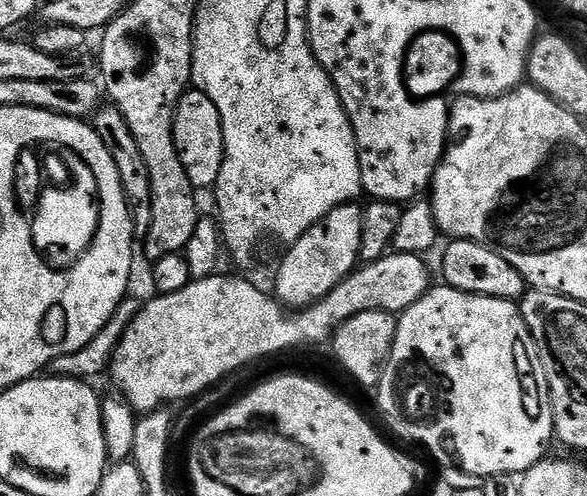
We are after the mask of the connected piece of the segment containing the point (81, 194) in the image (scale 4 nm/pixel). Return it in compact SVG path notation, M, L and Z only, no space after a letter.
M60 144L55 151L65 161L71 175L67 186L46 186L33 211L30 227L33 244L42 253L51 267L68 268L75 264L82 254L82 247L93 243L97 232L98 217L101 215L98 197L98 181L89 165L83 161L73 148Z

